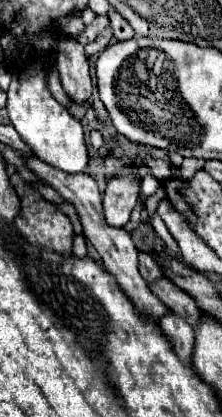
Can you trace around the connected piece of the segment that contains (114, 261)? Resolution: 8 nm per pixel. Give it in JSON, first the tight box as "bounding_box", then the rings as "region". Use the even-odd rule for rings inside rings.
{"bounding_box":[24,156,166,318],"region":[[[24,156],[28,166],[36,172],[38,178],[42,178],[44,182],[48,182],[62,198],[66,198],[68,202],[72,202],[80,214],[80,220],[82,220],[82,226],[84,226],[84,236],[86,240],[90,240],[90,244],[96,248],[96,252],[100,254],[102,262],[104,262],[104,268],[118,280],[118,284],[122,286],[122,290],[126,292],[126,296],[130,296],[132,302],[136,302],[136,310],[142,312],[146,316],[152,316],[152,318],[162,318],[162,314],[166,312],[166,306],[150,292],[148,284],[142,280],[140,272],[138,272],[138,250],[132,242],[132,238],[124,232],[124,230],[116,230],[112,226],[106,224],[104,220],[104,210],[102,210],[102,196],[100,196],[100,190],[94,182],[92,176],[88,174],[64,174],[62,170],[56,170],[54,166],[48,166],[46,162],[40,162],[36,156]]]}

